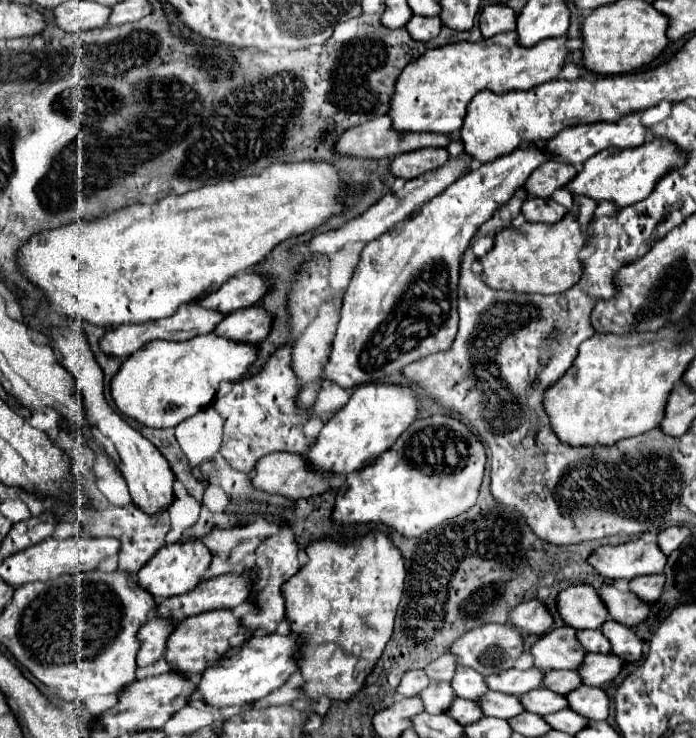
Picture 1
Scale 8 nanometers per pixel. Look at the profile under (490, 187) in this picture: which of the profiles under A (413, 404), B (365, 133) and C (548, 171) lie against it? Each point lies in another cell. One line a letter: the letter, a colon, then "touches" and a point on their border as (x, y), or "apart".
A: touches (370, 382)
B: apart
C: touches (536, 168)

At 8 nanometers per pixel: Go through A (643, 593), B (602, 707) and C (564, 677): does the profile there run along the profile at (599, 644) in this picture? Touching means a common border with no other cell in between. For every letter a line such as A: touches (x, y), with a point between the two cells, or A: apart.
A: apart
B: apart
C: apart

